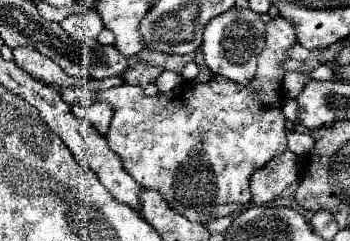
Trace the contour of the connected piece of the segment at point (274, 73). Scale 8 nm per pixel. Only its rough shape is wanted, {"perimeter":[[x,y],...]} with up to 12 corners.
{"perimeter":[[269,22],[249,86],[101,90],[109,148],[191,222],[241,210],[287,148]]}

